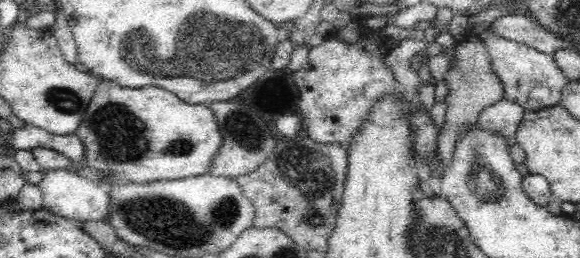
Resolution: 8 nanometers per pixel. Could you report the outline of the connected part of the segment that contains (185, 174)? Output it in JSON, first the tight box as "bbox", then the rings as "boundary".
{"bbox":[75,79,222,185],"boundary":[[[99,79],[99,85],[88,105],[82,123],[75,134],[85,147],[85,166],[114,175],[113,185],[134,182],[146,184],[156,181],[174,181],[202,176],[222,143],[221,131],[214,113],[204,105],[188,105],[166,89],[145,86],[141,89],[124,88],[112,81]]]}

